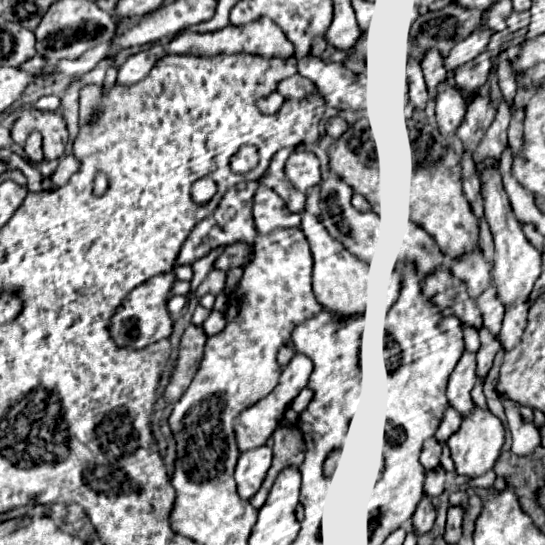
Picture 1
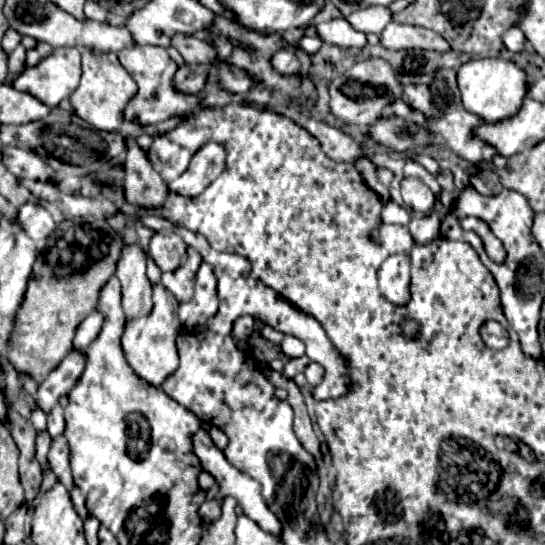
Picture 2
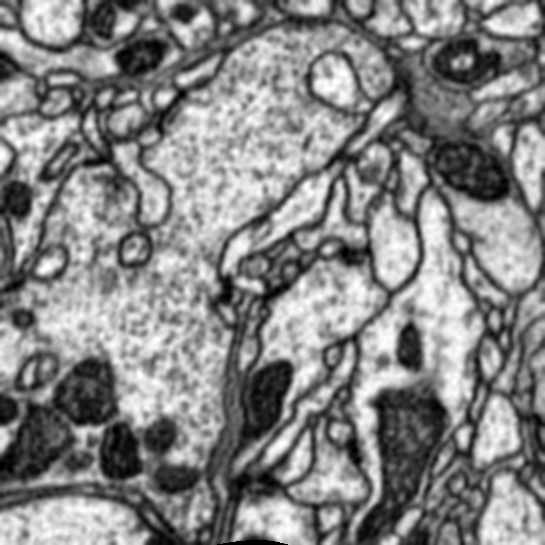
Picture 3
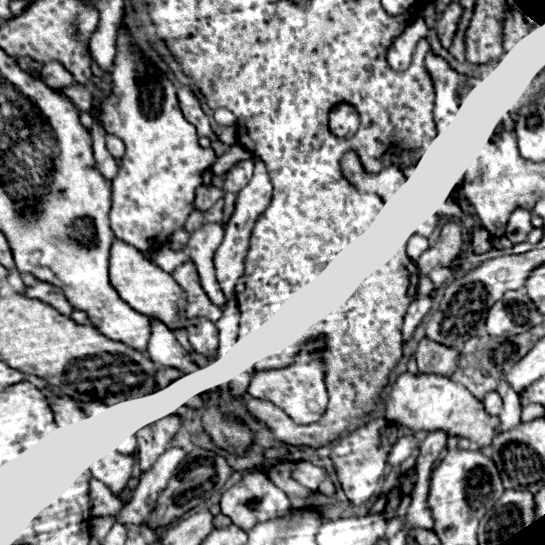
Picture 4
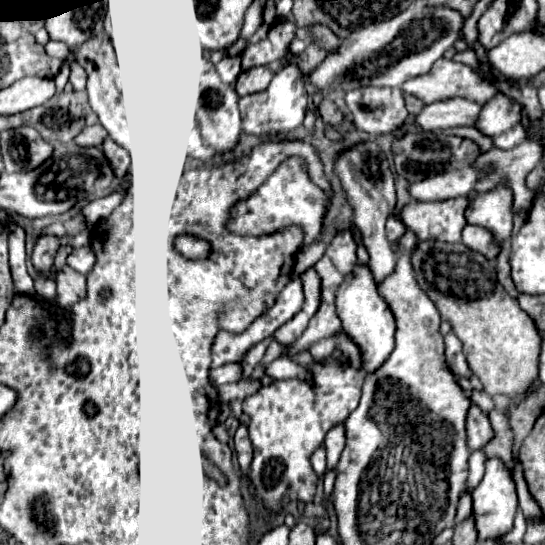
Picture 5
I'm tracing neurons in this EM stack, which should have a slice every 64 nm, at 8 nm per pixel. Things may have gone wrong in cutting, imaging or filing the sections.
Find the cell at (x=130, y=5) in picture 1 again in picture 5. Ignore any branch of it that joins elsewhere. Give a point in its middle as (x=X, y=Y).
(x=258, y=79)

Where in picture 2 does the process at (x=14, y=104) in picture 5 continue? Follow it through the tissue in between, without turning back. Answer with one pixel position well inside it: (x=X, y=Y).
(x=395, y=36)

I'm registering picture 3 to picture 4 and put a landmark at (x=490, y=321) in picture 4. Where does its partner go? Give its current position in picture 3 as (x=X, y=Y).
(x=133, y=30)

